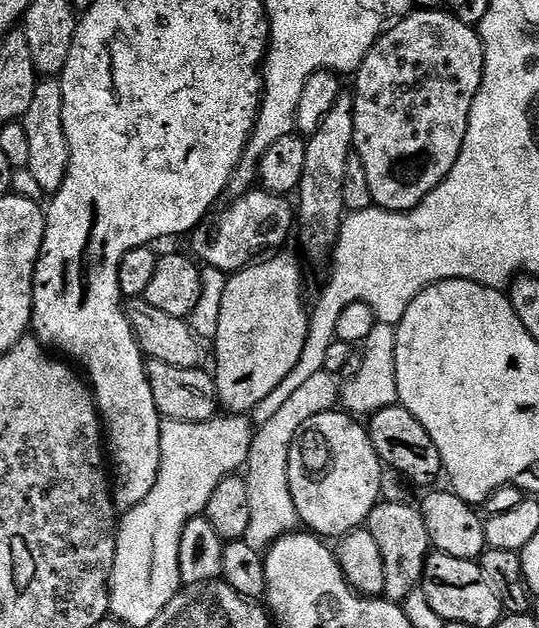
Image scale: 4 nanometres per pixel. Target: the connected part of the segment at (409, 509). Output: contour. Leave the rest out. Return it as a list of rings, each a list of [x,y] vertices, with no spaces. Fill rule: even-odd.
[[[383,500],[370,512],[364,527],[370,532],[372,539],[376,539],[376,543],[380,547],[380,555],[384,559],[385,600],[395,603],[405,603],[408,595],[412,595],[419,586],[421,586],[426,558],[429,557],[432,552],[428,523],[424,521],[421,508],[419,508],[417,504],[405,505],[402,501]]]

